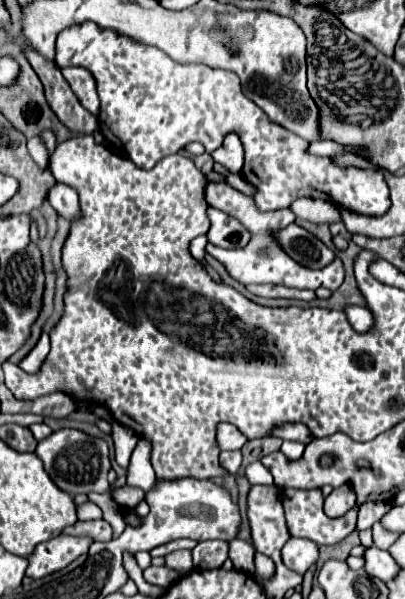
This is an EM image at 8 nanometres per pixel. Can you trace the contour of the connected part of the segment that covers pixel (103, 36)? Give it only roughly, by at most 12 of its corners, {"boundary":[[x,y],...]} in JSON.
{"boundary":[[65,28],[99,128],[143,170],[235,132],[259,210],[389,210],[379,172],[307,154],[239,76]]}

